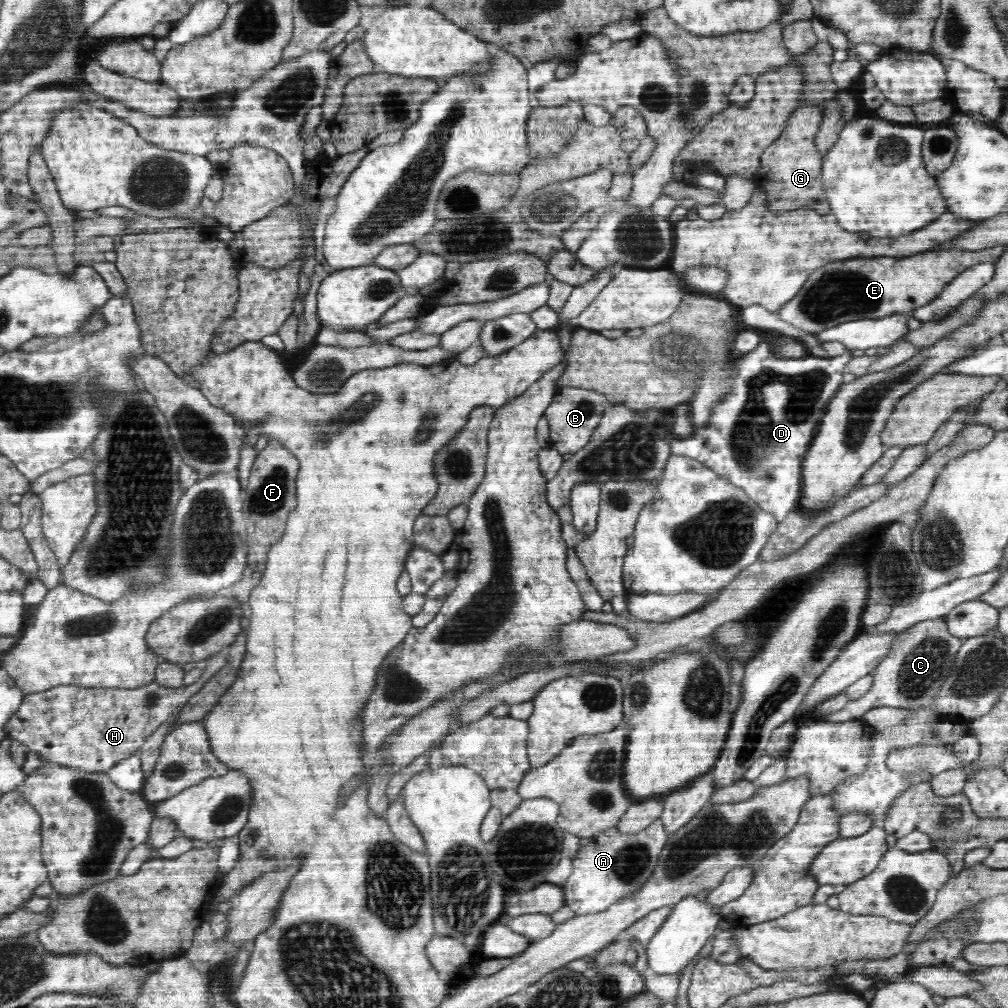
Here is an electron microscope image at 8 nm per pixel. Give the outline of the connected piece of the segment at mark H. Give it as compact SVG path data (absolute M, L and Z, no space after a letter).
M227 648L222 649L220 652L213 654L212 656L204 659L202 661L202 676L200 680L194 684L183 685L181 688L165 688L165 686L158 685L154 681L150 684L144 684L138 688L123 690L122 688L83 688L76 685L58 686L50 688L48 691L36 692L30 695L26 695L21 701L20 709L9 718L8 723L4 726L5 737L10 738L10 740L17 740L17 743L24 744L24 747L28 748L28 751L35 752L38 757L44 762L56 763L59 765L64 765L65 767L77 768L83 770L84 772L99 772L106 773L109 768L120 763L124 758L131 756L133 753L140 751L142 746L149 740L148 736L152 736L156 729L158 729L162 724L165 724L182 706L188 703L188 700L197 694L203 686L210 680L212 675L215 675L228 658Z

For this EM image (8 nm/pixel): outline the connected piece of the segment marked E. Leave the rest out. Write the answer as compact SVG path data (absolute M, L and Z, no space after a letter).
M1006 245L978 251L937 248L902 259L882 256L834 261L812 272L798 296L780 307L777 314L784 322L814 334L851 320L904 314L930 303L968 268L997 261L1006 250Z

